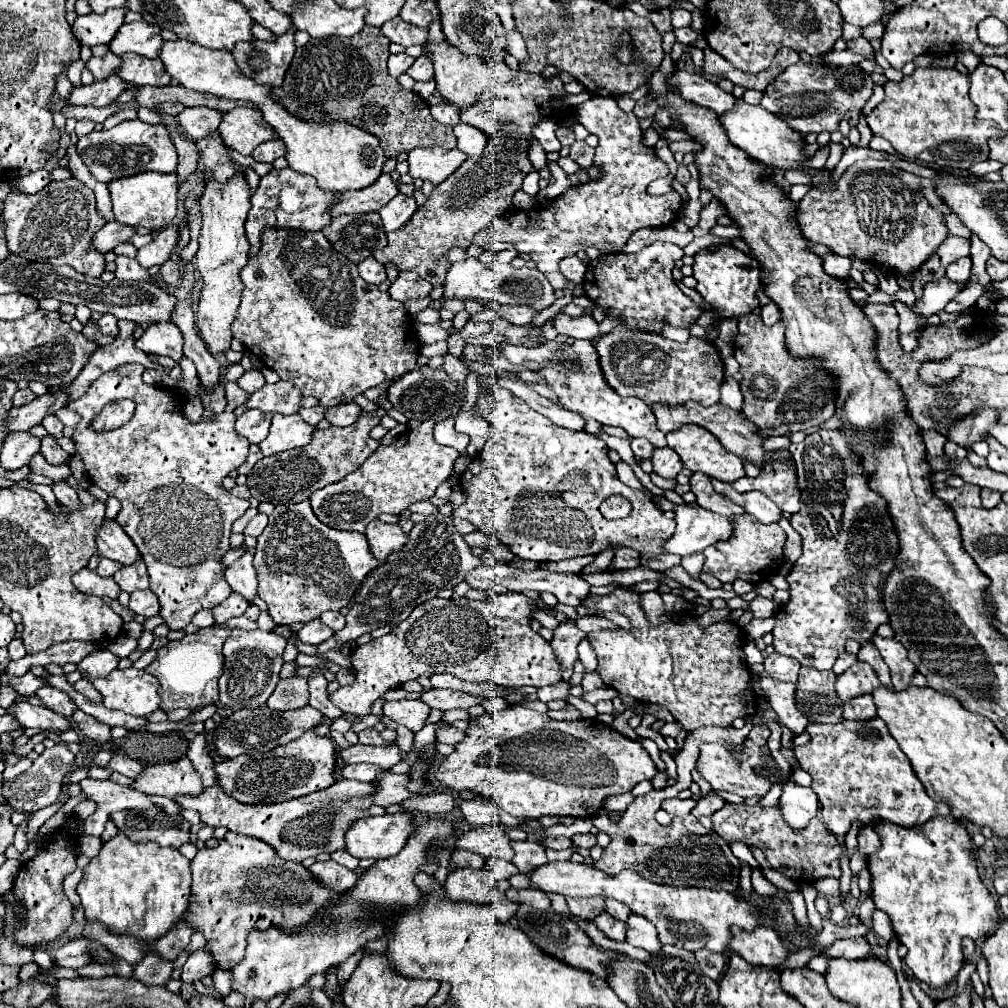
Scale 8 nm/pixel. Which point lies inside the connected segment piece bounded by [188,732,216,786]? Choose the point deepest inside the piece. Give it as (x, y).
(203, 763)

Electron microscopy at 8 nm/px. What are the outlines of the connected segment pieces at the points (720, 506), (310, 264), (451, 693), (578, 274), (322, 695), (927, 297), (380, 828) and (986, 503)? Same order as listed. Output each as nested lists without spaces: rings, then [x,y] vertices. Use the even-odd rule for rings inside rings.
[[[692,474],[690,476],[690,490],[696,494],[698,506],[712,512],[716,512],[725,517],[731,517],[734,514],[744,513],[744,509],[731,500],[718,496],[710,484],[710,478],[704,474]]]
[[[266,228],[264,236],[262,236],[262,248],[260,252],[248,260],[248,264],[242,268],[240,276],[244,282],[244,292],[242,292],[242,302],[238,308],[238,318],[232,324],[232,332],[234,338],[240,340],[248,352],[252,352],[254,356],[258,356],[258,360],[266,366],[266,368],[274,368],[274,372],[278,372],[278,376],[282,380],[288,380],[288,376],[292,376],[292,384],[302,392],[302,396],[314,396],[318,398],[320,406],[338,406],[344,402],[352,402],[356,396],[364,394],[368,388],[376,388],[384,382],[394,384],[396,380],[400,380],[406,372],[410,372],[416,366],[416,358],[420,354],[420,344],[418,344],[418,336],[412,328],[412,318],[408,316],[408,312],[404,310],[404,304],[400,300],[392,300],[388,296],[388,292],[380,292],[378,286],[366,284],[354,262],[350,262],[346,256],[342,256],[340,252],[334,252],[334,248],[330,246],[330,242],[324,238],[322,232],[302,232],[302,230],[270,230]]]
[[[428,690],[420,696],[420,700],[424,704],[428,704],[430,708],[438,708],[438,710],[452,710],[452,708],[470,708],[476,704],[482,704],[484,698],[474,696],[474,694],[466,694],[466,692],[458,692],[458,690]]]
[[[568,256],[568,258],[564,258],[560,262],[560,272],[562,272],[562,276],[566,280],[570,280],[574,284],[582,284],[584,274],[586,274],[586,266],[576,256]]]
[[[310,676],[308,684],[310,684],[310,706],[314,706],[316,710],[320,710],[330,720],[338,718],[342,712],[328,698],[328,692],[326,692],[328,680],[324,676]]]
[[[946,278],[934,282],[934,284],[926,284],[924,294],[920,300],[916,300],[916,306],[912,308],[918,314],[930,316],[930,314],[938,314],[940,310],[944,310],[944,306],[956,298],[958,294],[958,284],[950,284]]]
[[[408,812],[368,816],[346,832],[346,850],[356,858],[390,858],[398,854],[414,830]]]
[[[982,488],[980,498],[982,498],[982,506],[984,506],[984,508],[994,508],[994,506],[1000,502],[1000,492],[994,492],[994,490],[986,490],[986,488]]]

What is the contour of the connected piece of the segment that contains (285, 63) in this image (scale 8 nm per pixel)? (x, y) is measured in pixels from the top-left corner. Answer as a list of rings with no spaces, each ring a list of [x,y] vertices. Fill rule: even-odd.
[[[292,28],[290,32],[286,32],[286,36],[280,36],[276,38],[276,42],[264,42],[264,40],[254,40],[252,46],[236,46],[234,48],[234,58],[236,58],[236,64],[238,68],[248,76],[252,78],[256,84],[266,84],[266,86],[282,86],[282,80],[284,80],[284,74],[286,74],[286,68],[290,66],[290,60],[294,56],[294,32],[296,28]]]

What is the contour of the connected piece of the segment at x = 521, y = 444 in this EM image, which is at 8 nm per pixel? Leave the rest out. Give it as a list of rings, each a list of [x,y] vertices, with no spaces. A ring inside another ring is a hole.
[[[494,388],[478,400],[478,406],[492,428],[492,436],[460,476],[460,486],[468,500],[452,510],[452,518],[472,522],[492,540],[506,544],[518,558],[538,564],[598,554],[606,546],[632,546],[638,552],[658,556],[658,544],[674,534],[676,524],[672,518],[666,518],[666,514],[644,492],[632,490],[618,480],[604,440],[588,432],[574,432],[552,424],[506,388]],[[610,496],[622,496],[632,504],[626,518],[606,520],[600,514],[600,504]]]

